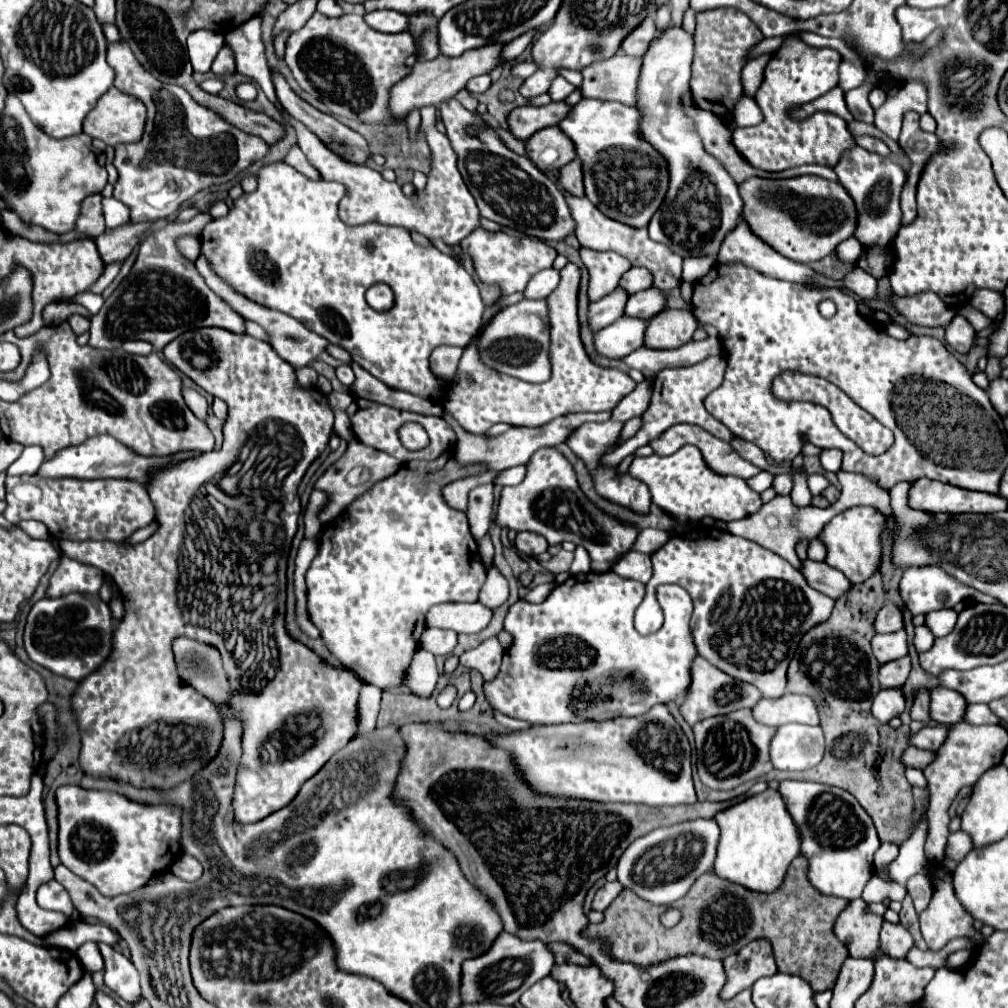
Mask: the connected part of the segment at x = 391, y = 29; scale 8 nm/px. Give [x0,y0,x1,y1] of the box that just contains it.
[364,11,410,33]

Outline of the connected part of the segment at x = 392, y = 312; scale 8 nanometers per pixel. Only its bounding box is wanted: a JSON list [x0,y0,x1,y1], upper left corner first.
[200,161,484,397]

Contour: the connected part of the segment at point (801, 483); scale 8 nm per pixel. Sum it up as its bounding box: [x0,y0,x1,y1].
[790,471,812,507]

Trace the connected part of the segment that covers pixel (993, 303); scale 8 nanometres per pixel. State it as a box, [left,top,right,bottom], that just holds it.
[969,289,1004,319]

